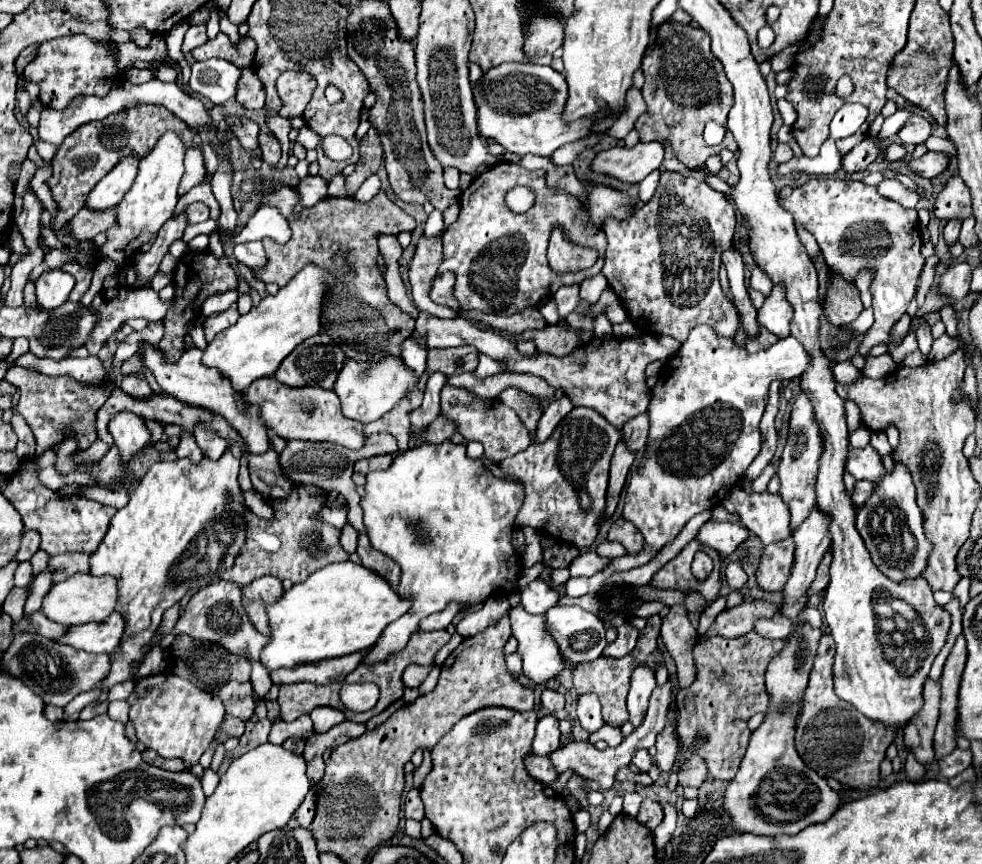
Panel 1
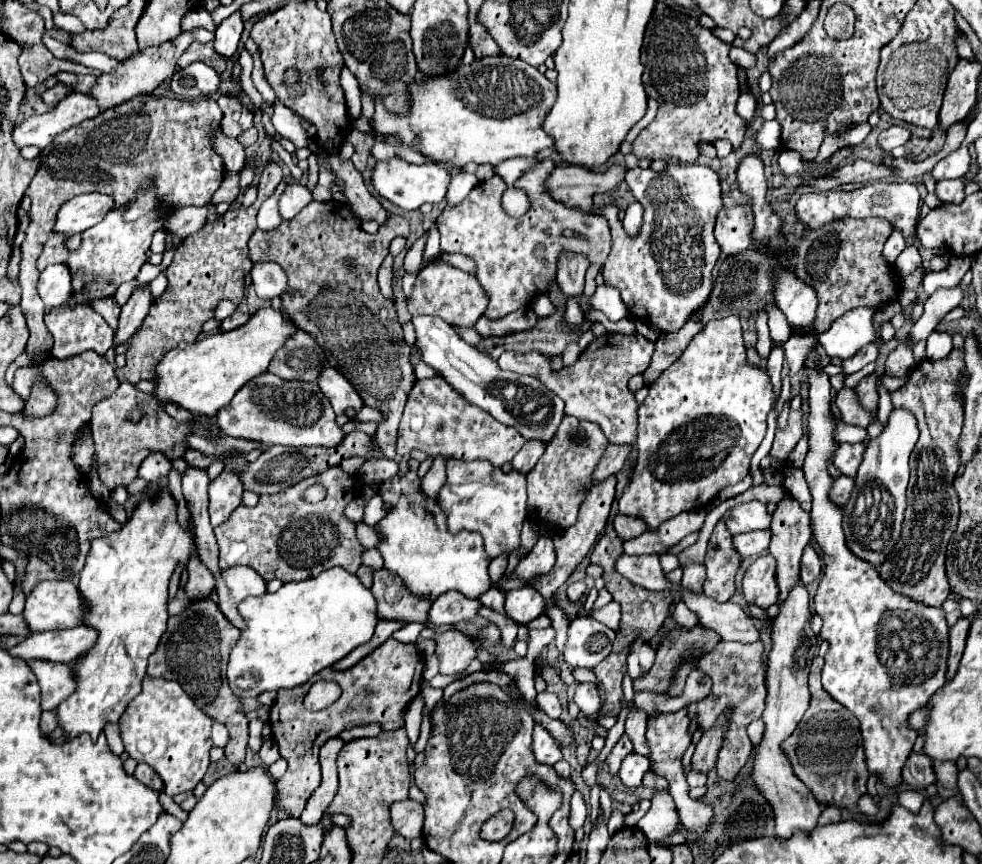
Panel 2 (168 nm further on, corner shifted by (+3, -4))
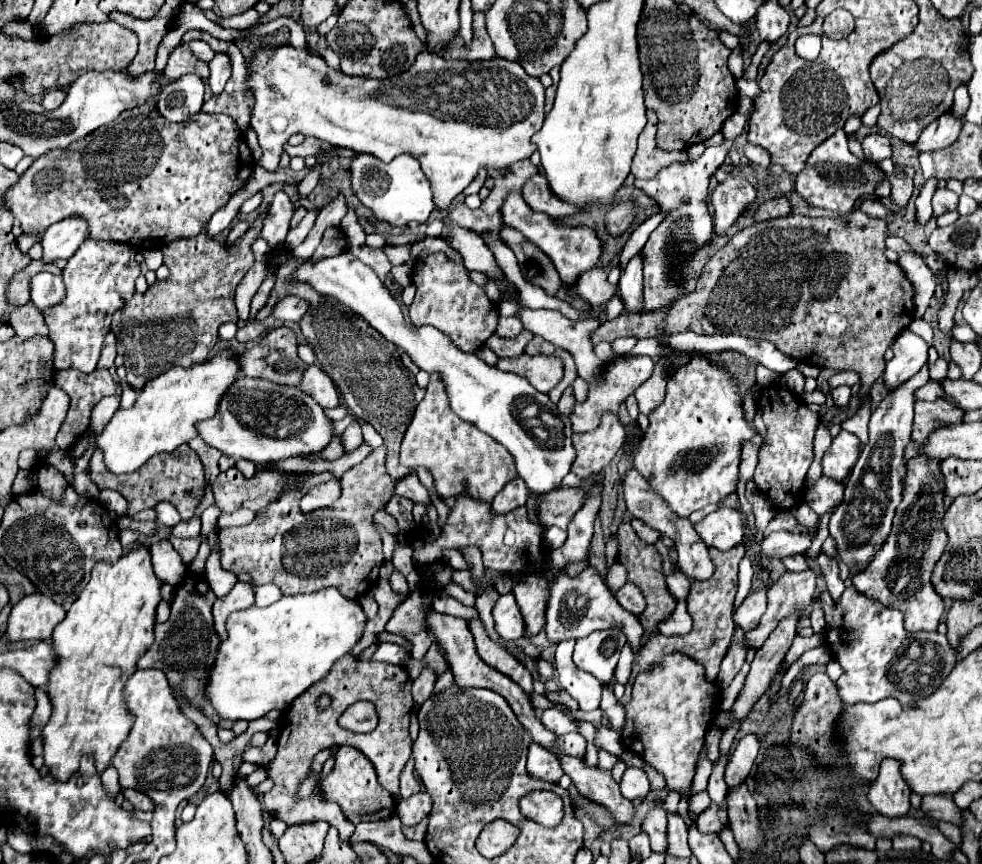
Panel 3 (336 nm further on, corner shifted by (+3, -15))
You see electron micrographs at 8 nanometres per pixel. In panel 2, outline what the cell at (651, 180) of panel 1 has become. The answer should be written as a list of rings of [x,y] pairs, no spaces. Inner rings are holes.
[[[632,203],[626,209],[626,215],[624,215],[622,225],[626,227],[626,233],[630,237],[636,237],[640,233],[640,227],[642,227],[642,205],[640,203]]]

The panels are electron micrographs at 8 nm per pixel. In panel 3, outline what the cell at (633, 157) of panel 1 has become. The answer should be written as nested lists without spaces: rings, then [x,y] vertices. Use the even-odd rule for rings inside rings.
[[[534,174],[524,184],[522,198],[536,212],[544,212],[550,216],[574,216],[574,214],[584,212],[584,208],[578,208],[558,196],[554,198],[554,192],[550,192],[550,186],[548,186],[548,180],[544,174]]]

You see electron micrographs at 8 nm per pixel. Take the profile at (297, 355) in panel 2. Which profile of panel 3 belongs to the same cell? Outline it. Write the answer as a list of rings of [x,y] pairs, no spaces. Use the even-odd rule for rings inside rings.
[[[290,328],[270,330],[256,346],[242,352],[242,374],[264,378],[274,384],[298,386],[308,364],[298,358],[296,344],[296,334]]]

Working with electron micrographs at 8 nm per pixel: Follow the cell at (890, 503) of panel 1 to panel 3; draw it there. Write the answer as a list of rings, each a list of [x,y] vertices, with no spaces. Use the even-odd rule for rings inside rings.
[[[924,366],[916,376],[912,376],[906,384],[890,392],[880,406],[872,412],[868,430],[870,430],[870,442],[864,446],[856,466],[852,468],[850,478],[846,480],[846,492],[844,502],[834,510],[830,518],[830,536],[836,542],[838,558],[848,568],[862,568],[862,572],[868,568],[868,564],[874,560],[874,556],[880,552],[882,544],[886,542],[892,518],[896,514],[896,508],[902,500],[904,482],[906,482],[906,458],[904,450],[906,444],[910,444],[912,434],[912,418],[914,418],[914,390],[924,386],[930,380],[928,366]]]

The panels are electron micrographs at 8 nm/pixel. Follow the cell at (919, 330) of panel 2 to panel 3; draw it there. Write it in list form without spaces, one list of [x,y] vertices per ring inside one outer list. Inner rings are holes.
[[[904,330],[892,344],[894,358],[886,364],[884,370],[886,388],[892,390],[920,372],[920,368],[928,362],[928,348],[930,346],[920,336]]]

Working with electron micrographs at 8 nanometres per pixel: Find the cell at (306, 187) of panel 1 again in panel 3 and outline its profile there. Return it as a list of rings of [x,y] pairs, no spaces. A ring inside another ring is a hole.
[[[276,192],[274,202],[270,204],[268,216],[264,220],[262,238],[270,244],[270,248],[276,248],[286,240],[286,234],[290,230],[290,220],[294,216],[294,204],[284,192]]]

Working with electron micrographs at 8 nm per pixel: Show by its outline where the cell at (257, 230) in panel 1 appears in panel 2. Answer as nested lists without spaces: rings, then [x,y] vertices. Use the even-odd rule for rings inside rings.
[[[283,179],[276,188],[276,191],[270,196],[270,199],[262,203],[260,213],[258,213],[258,229],[262,229],[262,231],[274,229],[280,223],[280,217],[278,217],[278,201],[286,185],[286,180]]]

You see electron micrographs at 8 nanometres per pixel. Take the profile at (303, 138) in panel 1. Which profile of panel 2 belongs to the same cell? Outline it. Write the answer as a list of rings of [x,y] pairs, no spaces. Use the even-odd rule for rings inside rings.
[[[278,97],[274,101],[274,115],[272,115],[272,125],[276,129],[276,133],[280,133],[282,137],[290,139],[298,149],[306,147],[306,131],[300,125],[300,117],[290,111],[288,107],[284,107]]]

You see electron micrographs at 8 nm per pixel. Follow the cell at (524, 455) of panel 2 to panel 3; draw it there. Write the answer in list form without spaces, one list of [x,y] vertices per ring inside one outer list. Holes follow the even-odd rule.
[[[516,476],[510,484],[506,484],[506,488],[502,488],[502,492],[498,492],[498,496],[492,500],[494,506],[494,514],[506,514],[518,506],[524,506],[528,500],[526,492],[526,484],[522,484],[522,478]]]

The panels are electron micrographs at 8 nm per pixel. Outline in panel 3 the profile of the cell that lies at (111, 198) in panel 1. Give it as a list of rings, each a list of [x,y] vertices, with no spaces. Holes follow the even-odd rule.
[[[72,216],[66,220],[60,220],[58,224],[52,224],[44,238],[42,238],[42,248],[44,248],[44,262],[52,262],[56,258],[70,258],[80,244],[88,238],[88,224],[80,216]]]

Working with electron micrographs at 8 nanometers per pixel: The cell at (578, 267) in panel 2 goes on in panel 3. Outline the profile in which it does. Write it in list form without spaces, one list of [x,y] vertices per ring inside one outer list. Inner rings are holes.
[[[518,192],[508,196],[508,200],[502,206],[502,214],[504,214],[506,226],[522,232],[532,244],[536,244],[544,254],[550,256],[564,286],[572,286],[582,272],[594,268],[594,264],[600,260],[600,242],[598,242],[592,228],[588,228],[588,226],[574,226],[574,228],[562,226],[558,222],[558,218],[546,216],[544,212],[530,210],[530,206],[522,200],[522,196]]]

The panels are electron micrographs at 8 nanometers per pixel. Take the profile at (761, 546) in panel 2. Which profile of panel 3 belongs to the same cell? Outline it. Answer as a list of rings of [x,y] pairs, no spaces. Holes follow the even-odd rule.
[[[774,532],[766,536],[760,542],[760,552],[766,554],[768,558],[784,560],[790,554],[802,554],[810,548],[812,536],[802,536],[802,534],[792,534],[792,532]]]

